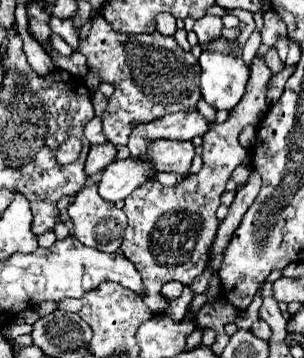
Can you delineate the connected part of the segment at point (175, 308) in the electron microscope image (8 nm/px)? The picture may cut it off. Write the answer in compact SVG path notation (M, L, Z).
M185 287L185 291L183 291L181 297L169 301L169 305L165 307L165 313L167 313L175 323L179 323L179 321L185 317L185 309L187 309L187 305L189 305L191 299L193 299L193 291L189 291L189 287Z

